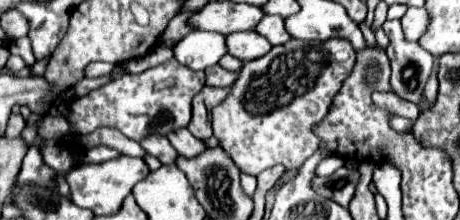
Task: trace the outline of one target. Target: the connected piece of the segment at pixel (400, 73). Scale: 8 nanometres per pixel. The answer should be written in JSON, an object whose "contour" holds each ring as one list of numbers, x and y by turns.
{"contour":[[387,20,383,24,385,34,389,36,387,56,391,60,391,86,399,96,409,102,419,102,423,86,433,72,435,56,423,50,417,42,405,40,401,22]]}

